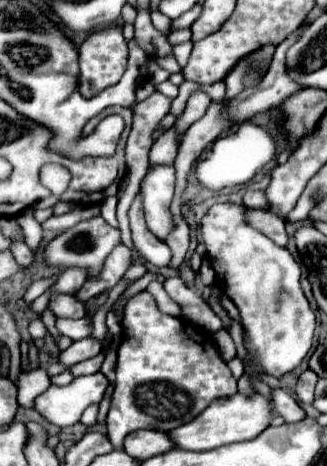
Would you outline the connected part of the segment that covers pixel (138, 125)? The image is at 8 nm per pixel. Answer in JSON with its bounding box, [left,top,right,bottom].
[118,92,172,250]

